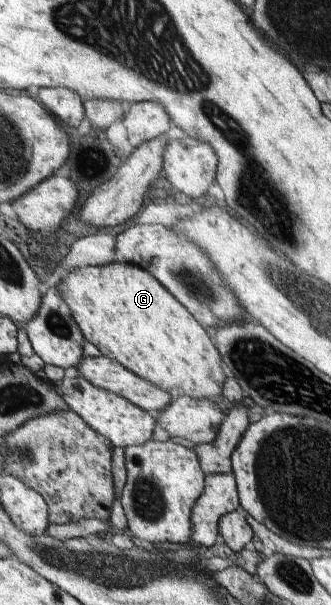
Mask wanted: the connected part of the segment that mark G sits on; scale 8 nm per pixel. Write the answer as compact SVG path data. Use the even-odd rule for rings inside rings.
M109 263L75 268L63 274L57 287L79 324L84 339L92 343L101 355L118 361L141 379L160 387L173 400L179 396L189 396L215 403L221 401L224 383L228 379L221 366L223 355L219 353L207 329L150 273L133 264Z

